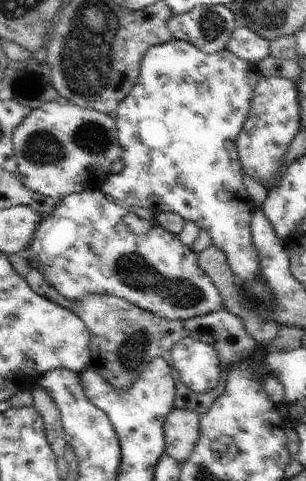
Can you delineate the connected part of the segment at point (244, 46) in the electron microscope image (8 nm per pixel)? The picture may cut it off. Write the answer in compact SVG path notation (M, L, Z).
M237 26L228 42L227 50L233 52L235 56L257 65L263 58L270 55L270 44L271 41L255 34L253 30Z

